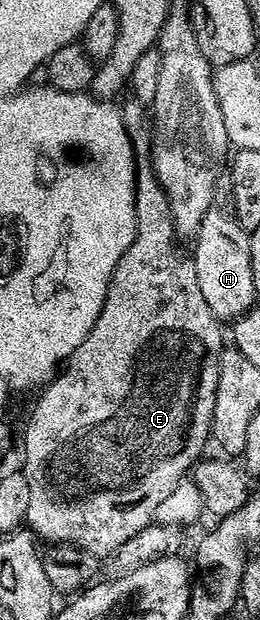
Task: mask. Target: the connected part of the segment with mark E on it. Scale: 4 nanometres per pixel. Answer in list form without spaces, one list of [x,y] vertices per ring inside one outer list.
[[[127,99],[127,103],[121,105],[120,111],[123,116],[123,124],[127,130],[127,134],[131,138],[132,150],[136,154],[136,199],[134,200],[134,212],[136,213],[136,231],[134,232],[134,240],[130,244],[130,248],[126,248],[126,252],[122,256],[122,260],[118,260],[118,264],[114,268],[114,272],[110,276],[110,284],[108,285],[108,291],[106,292],[106,300],[102,304],[102,312],[98,316],[98,320],[94,324],[94,328],[90,328],[90,332],[86,336],[86,340],[82,340],[82,344],[78,344],[78,348],[74,348],[74,352],[68,357],[67,362],[63,363],[62,369],[57,373],[56,377],[48,383],[47,386],[43,387],[40,399],[37,400],[36,404],[32,408],[32,415],[28,418],[28,427],[24,430],[24,466],[22,466],[22,473],[28,478],[30,484],[30,508],[28,509],[28,516],[26,519],[27,525],[30,527],[31,533],[35,535],[37,539],[43,540],[45,538],[48,544],[71,544],[75,547],[79,547],[82,550],[88,550],[90,553],[96,555],[98,559],[104,560],[107,554],[110,556],[115,555],[117,550],[130,541],[136,533],[142,532],[147,526],[153,525],[155,509],[158,508],[158,504],[162,500],[166,499],[166,496],[170,492],[174,492],[180,481],[186,478],[186,475],[191,471],[192,467],[197,462],[201,461],[202,455],[205,453],[204,445],[210,442],[210,435],[212,432],[212,417],[214,416],[214,400],[216,399],[216,389],[218,388],[218,372],[220,371],[220,351],[225,349],[226,338],[220,335],[221,323],[212,314],[210,308],[206,306],[205,297],[202,296],[201,289],[198,288],[198,280],[195,279],[195,266],[192,263],[191,257],[186,253],[183,254],[180,251],[178,241],[178,235],[174,228],[174,220],[172,219],[172,213],[170,212],[170,200],[166,200],[166,192],[162,188],[162,184],[158,180],[158,176],[153,171],[151,157],[152,146],[152,134],[151,134],[151,121],[143,103],[140,103],[136,99]]]

